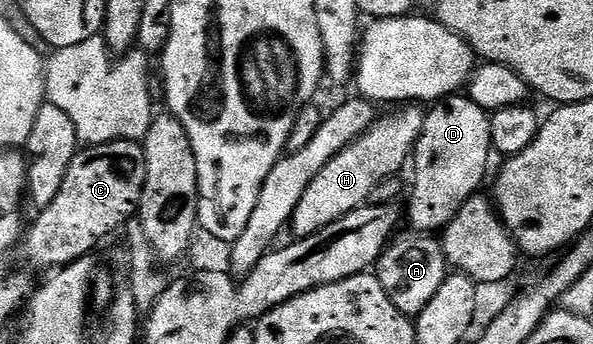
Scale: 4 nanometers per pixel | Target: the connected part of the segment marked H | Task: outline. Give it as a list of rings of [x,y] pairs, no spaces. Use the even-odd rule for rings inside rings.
[[[420,107],[405,109],[408,109],[405,113],[381,116],[355,143],[346,146],[338,155],[334,155],[334,159],[330,159],[330,163],[326,163],[326,167],[322,167],[292,212],[290,229],[296,232],[297,238],[314,235],[330,223],[342,219],[342,215],[360,208],[371,198],[379,184],[395,178],[407,161],[409,164],[416,141],[424,131],[426,113]]]

